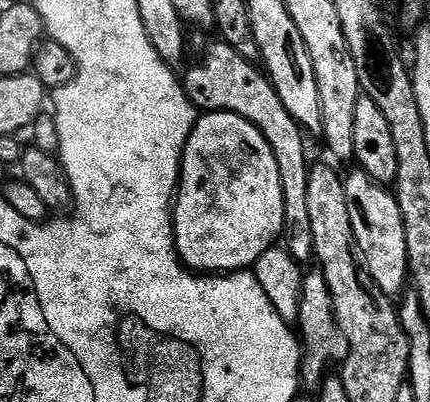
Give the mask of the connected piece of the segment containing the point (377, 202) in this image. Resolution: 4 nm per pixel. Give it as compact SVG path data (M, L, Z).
M354 171L350 177L346 176L344 183L347 191L347 211L351 215L351 228L355 230L361 260L365 262L371 279L375 279L383 295L390 299L400 298L406 292L410 275L407 235L397 198L390 190L389 193L385 190L388 188L382 182L371 179L360 171Z

